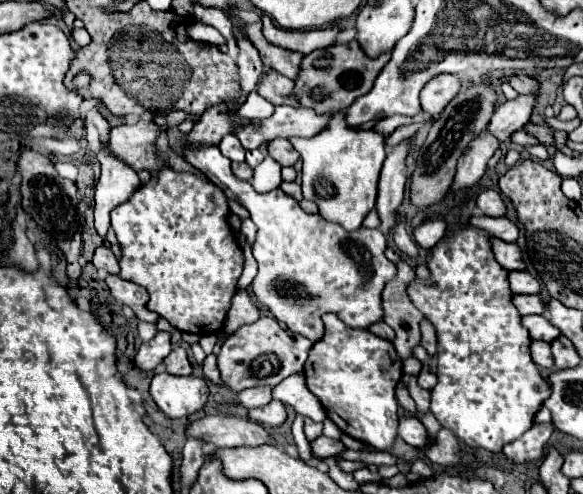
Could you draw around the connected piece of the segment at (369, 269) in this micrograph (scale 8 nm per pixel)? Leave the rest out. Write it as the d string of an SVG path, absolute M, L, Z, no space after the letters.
M186 146L184 148L184 160L192 164L196 170L200 170L210 182L214 182L218 188L224 190L224 194L232 200L242 202L252 222L258 226L256 242L254 242L254 258L258 262L258 274L252 282L252 292L256 300L276 316L282 324L286 324L290 330L306 336L308 340L316 342L324 336L324 322L322 314L334 312L340 316L342 322L346 322L350 328L368 328L374 322L382 320L382 288L386 280L394 278L394 264L384 256L386 238L384 234L348 234L342 226L322 220L318 214L306 214L300 204L284 194L280 188L260 194L252 188L250 182L238 180L230 168L230 160L224 158L218 150L218 146Z

